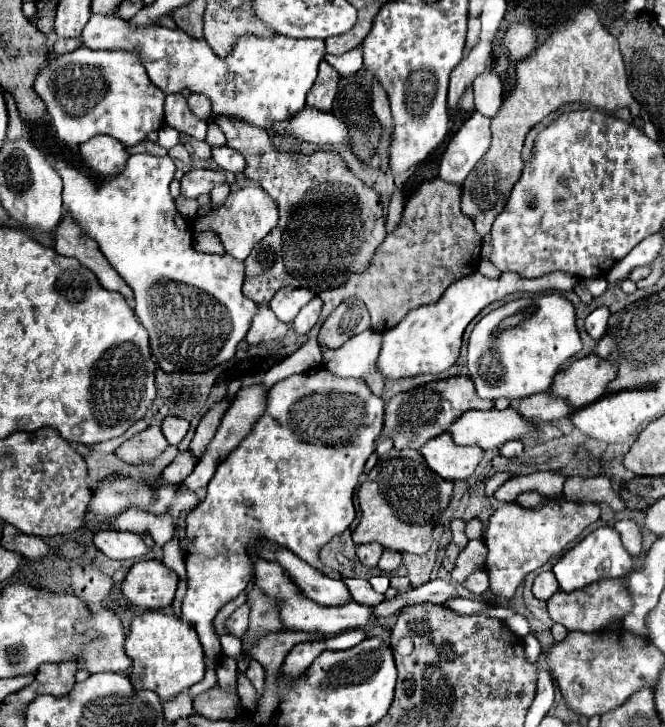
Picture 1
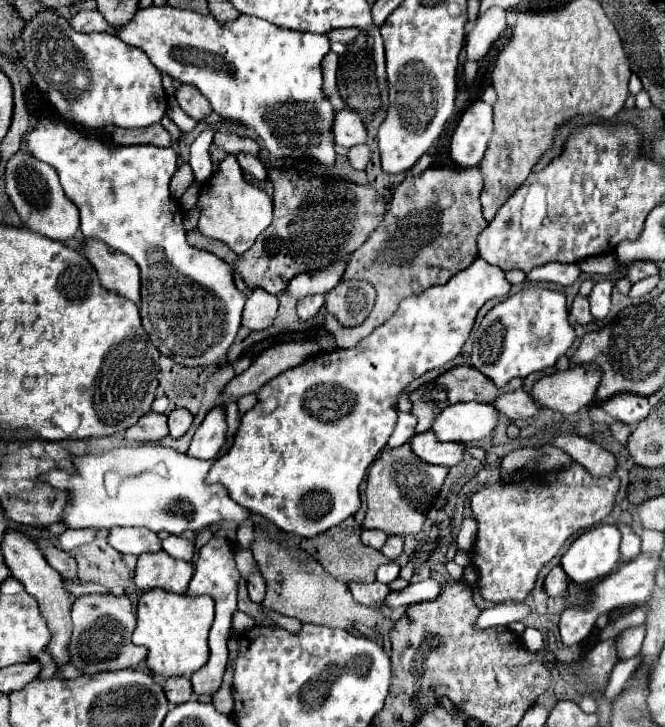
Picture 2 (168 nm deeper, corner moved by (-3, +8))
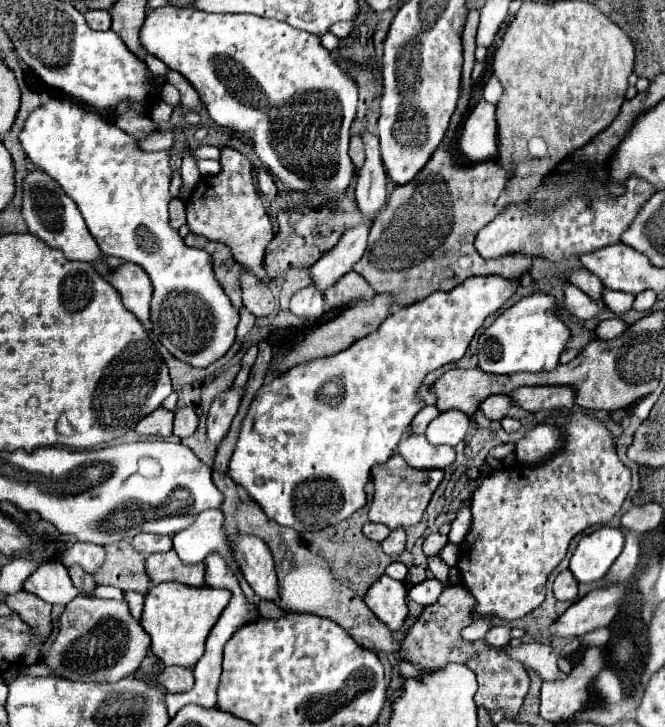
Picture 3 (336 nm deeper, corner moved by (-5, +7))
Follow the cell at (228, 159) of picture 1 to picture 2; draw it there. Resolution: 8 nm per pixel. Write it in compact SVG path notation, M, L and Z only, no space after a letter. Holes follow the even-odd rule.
M237 153L235 157L237 157L237 161L239 161L239 165L241 165L241 169L245 173L249 173L249 175L253 175L257 179L265 179L267 177L267 171L265 171L265 167L263 167L259 157L247 155L247 153Z

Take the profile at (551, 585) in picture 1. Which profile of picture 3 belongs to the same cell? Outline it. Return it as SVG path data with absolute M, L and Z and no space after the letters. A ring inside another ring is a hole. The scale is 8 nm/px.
M565 570L561 572L555 582L553 582L553 592L555 592L555 598L557 600L575 600L577 598L577 580L575 576L571 574L571 570Z

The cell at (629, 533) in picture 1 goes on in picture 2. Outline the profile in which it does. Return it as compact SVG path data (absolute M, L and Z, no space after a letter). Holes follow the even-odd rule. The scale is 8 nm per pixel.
M619 525L619 531L623 535L623 541L621 541L621 563L627 563L627 561L631 561L633 557L637 557L641 553L641 539L635 535L631 525Z

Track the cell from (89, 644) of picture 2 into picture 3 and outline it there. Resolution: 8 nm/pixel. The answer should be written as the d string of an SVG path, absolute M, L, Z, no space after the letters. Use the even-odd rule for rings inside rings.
M77 596L65 606L59 618L59 632L41 662L59 678L79 682L117 682L139 668L149 644L149 636L131 616L125 600Z

